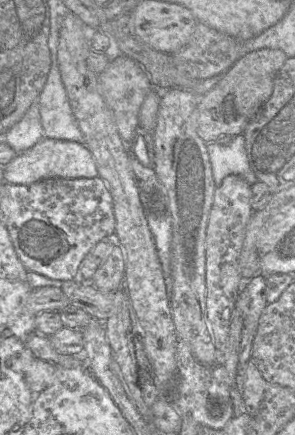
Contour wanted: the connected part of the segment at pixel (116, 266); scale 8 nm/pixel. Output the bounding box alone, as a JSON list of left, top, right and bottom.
[90,244,124,292]

